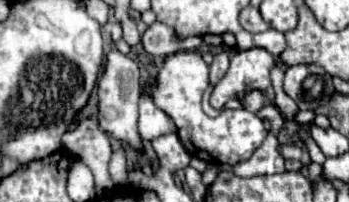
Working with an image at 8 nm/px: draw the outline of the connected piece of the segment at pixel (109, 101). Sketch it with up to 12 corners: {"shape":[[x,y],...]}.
{"shape":[[112,49],[98,81],[102,131],[144,155],[140,69]]}

